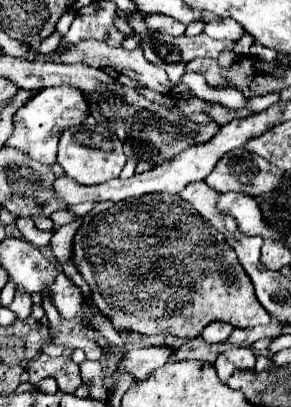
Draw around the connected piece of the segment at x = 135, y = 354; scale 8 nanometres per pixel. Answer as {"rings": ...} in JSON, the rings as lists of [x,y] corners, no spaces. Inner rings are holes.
{"rings":[[[151,345],[151,347],[141,347],[141,349],[133,349],[129,351],[129,355],[125,357],[125,361],[121,361],[119,369],[113,373],[113,377],[105,379],[105,387],[111,391],[115,387],[115,381],[119,377],[119,373],[131,373],[135,379],[147,379],[147,375],[151,375],[151,371],[157,371],[159,367],[163,367],[163,363],[169,361],[173,347],[169,345]]]}

